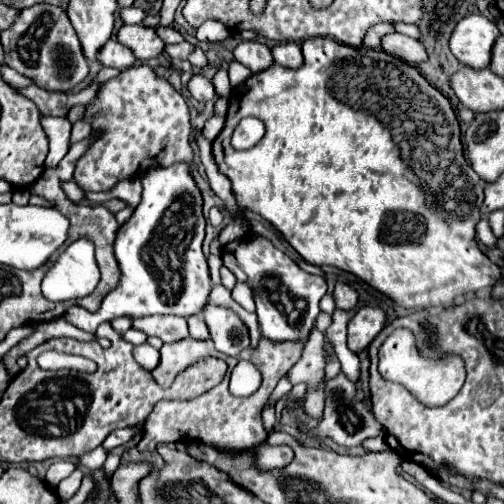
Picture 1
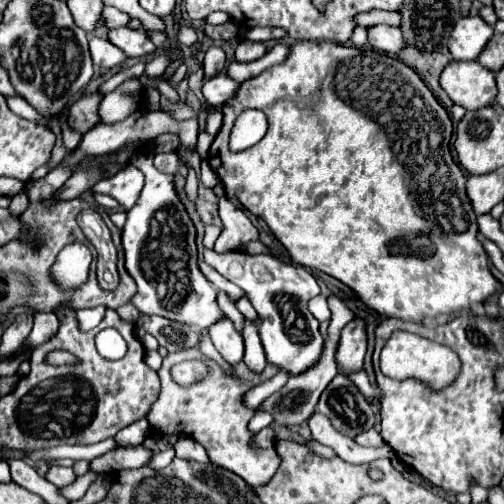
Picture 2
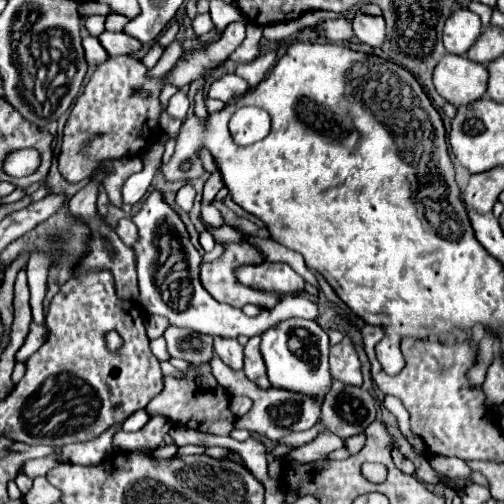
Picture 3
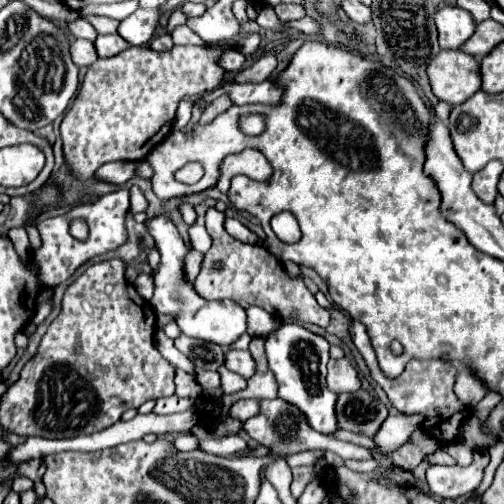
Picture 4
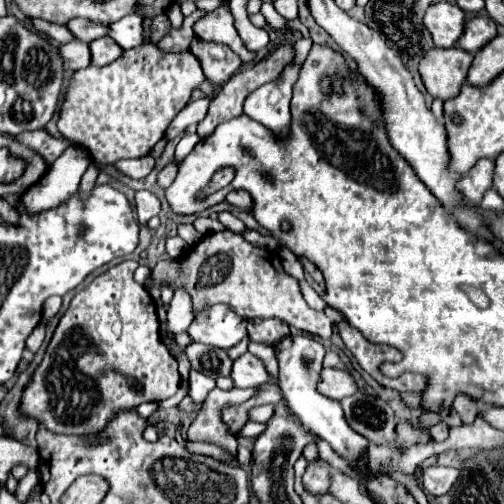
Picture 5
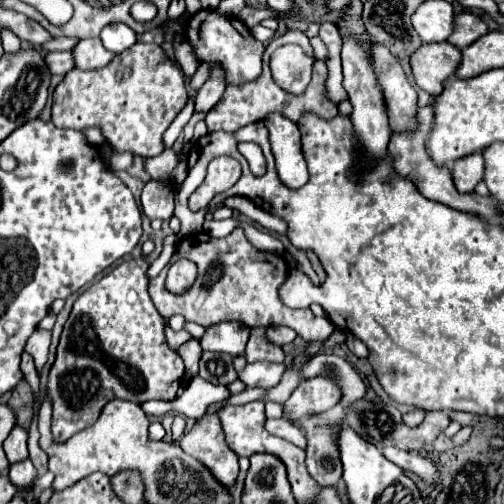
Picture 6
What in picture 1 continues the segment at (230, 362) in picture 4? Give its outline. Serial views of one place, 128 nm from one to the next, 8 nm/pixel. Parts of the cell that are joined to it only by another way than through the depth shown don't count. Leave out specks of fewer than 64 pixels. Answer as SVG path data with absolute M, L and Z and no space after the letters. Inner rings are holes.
M206 304L202 314L208 324L210 338L216 344L216 350L228 356L238 356L244 348L250 346L248 328L234 310L224 308L224 306Z

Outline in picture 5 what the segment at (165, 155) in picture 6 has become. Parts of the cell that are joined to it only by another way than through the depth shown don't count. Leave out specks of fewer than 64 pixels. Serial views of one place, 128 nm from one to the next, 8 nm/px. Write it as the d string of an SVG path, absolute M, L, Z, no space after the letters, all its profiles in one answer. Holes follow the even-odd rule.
M142 156L142 158L132 158L132 160L118 160L114 162L114 168L118 168L118 172L130 176L130 178L144 178L148 176L148 172L154 168L154 158L152 156Z

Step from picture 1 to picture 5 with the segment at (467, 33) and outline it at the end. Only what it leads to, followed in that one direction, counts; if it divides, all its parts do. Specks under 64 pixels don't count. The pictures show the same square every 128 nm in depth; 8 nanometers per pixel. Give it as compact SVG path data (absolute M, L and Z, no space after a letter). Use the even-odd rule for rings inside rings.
M438 2L424 14L424 26L432 32L434 44L438 48L452 48L464 32L466 14L450 2Z

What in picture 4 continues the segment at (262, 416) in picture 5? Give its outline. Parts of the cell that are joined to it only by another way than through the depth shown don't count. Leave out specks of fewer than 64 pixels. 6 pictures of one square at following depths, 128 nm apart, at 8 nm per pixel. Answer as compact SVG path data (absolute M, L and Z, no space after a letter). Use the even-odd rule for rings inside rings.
M253 399L238 400L232 404L232 410L228 412L232 418L238 418L238 420L246 420L258 414L259 401Z

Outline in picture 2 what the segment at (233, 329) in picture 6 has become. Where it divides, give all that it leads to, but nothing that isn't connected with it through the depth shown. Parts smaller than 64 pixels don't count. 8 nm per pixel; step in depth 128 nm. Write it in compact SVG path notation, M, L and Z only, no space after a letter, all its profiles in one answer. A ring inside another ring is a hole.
M148 152L148 156L136 156L136 160L132 160L132 164L146 176L146 180L142 194L134 208L128 210L128 220L122 228L126 270L138 286L130 302L142 314L164 316L204 330L224 314L216 304L216 288L198 268L196 228L190 222L188 212L182 208L184 204L176 192L174 174L158 172L152 164L152 158L154 154ZM322 294L310 300L310 308L312 308L312 314L314 314L320 322L324 322L324 320L328 320L328 318L330 318L330 310L328 310L326 298L324 298Z

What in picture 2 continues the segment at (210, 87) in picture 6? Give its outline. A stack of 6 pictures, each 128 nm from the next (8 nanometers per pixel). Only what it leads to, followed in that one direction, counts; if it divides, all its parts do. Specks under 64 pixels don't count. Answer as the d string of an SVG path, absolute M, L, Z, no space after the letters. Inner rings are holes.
M242 40L236 48L236 60L238 62L254 62L266 54L264 44L252 42L252 40ZM128 80L118 90L106 94L102 98L100 106L98 106L100 122L118 122L124 116L128 116L130 112L138 110L138 104L136 104L134 96L130 96L130 94L136 94L138 90L142 90L140 82L138 80Z

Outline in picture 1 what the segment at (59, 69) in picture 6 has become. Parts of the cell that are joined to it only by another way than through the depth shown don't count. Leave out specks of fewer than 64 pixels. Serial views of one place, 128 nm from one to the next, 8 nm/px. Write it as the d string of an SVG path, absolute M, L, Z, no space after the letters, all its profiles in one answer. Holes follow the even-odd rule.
M110 40L104 46L104 52L100 52L100 62L102 66L110 66L116 70L126 70L130 66L134 66L138 62L138 58L134 56L134 52L128 46L122 46L116 40Z

